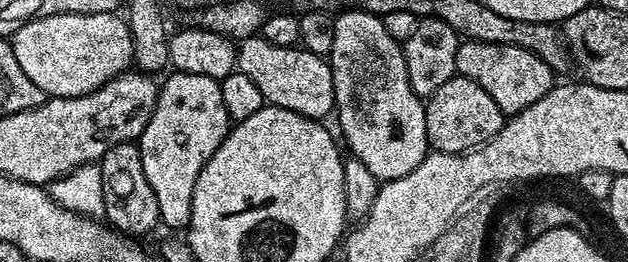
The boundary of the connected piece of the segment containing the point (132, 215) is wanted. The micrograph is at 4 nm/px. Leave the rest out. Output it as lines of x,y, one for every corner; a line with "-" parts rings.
123,142
111,146
98,165
102,172
102,192
106,200
104,218
124,236
150,233
155,226
158,226
160,213
158,200
154,200
154,188
146,184
146,172
142,172
139,145
136,142

